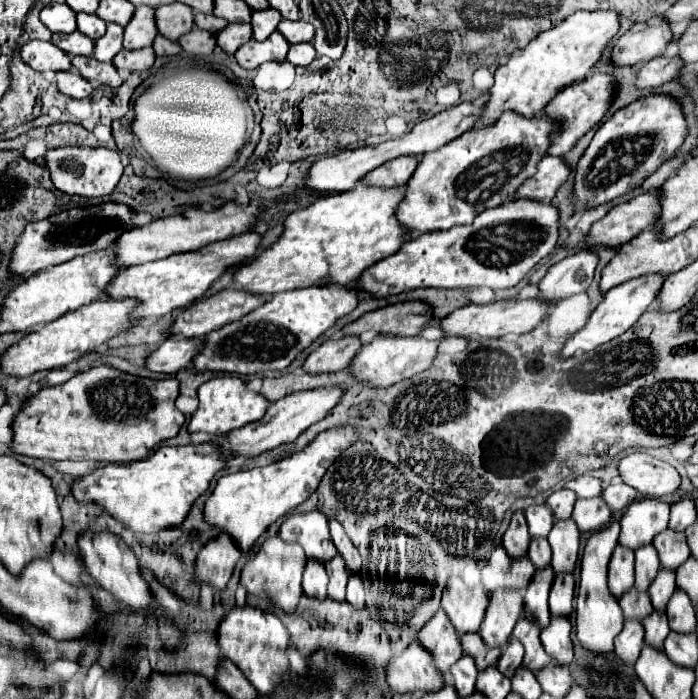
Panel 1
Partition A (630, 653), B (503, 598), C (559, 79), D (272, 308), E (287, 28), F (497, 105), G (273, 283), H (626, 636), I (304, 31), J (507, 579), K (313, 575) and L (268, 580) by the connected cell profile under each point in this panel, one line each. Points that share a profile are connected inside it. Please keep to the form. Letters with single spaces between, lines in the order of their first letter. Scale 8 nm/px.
A H
B
C F
D
E I
G
J
K
L

